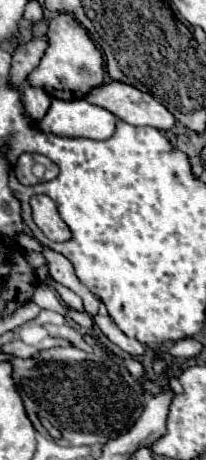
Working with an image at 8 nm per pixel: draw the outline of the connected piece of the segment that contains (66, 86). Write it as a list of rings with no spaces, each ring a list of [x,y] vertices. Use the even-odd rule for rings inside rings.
[[[50,22],[48,28],[48,48],[40,64],[28,74],[32,86],[44,88],[52,98],[78,100],[84,98],[92,88],[100,86],[104,78],[102,56],[82,24],[74,22]]]

